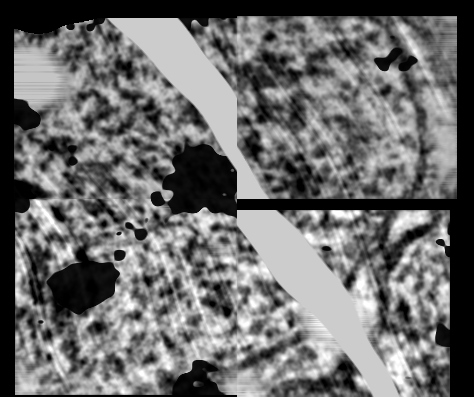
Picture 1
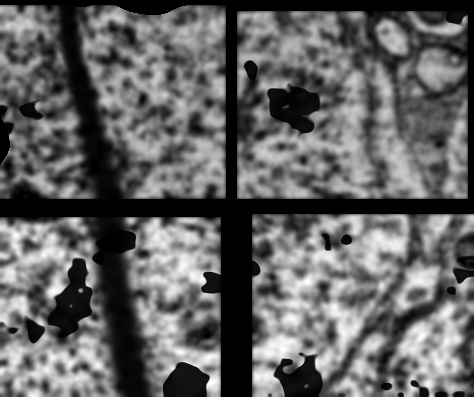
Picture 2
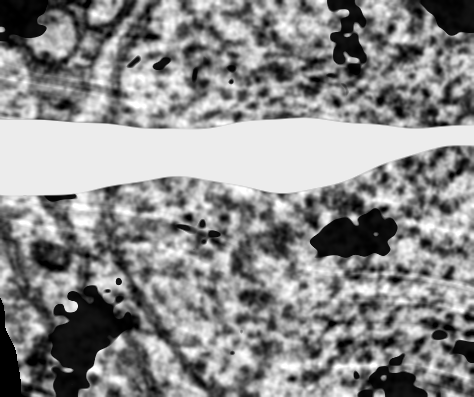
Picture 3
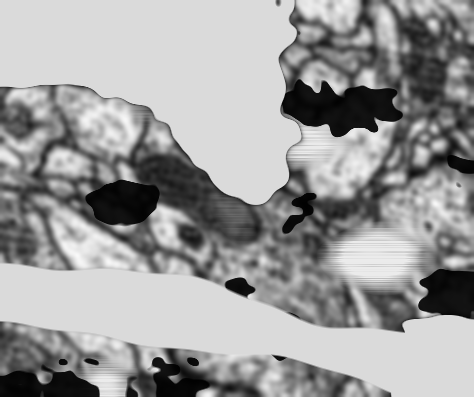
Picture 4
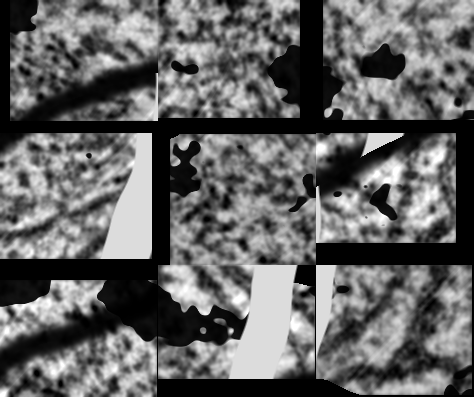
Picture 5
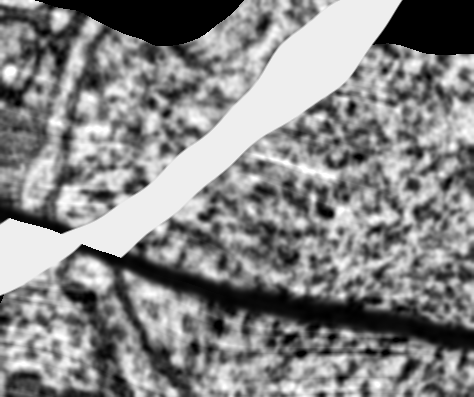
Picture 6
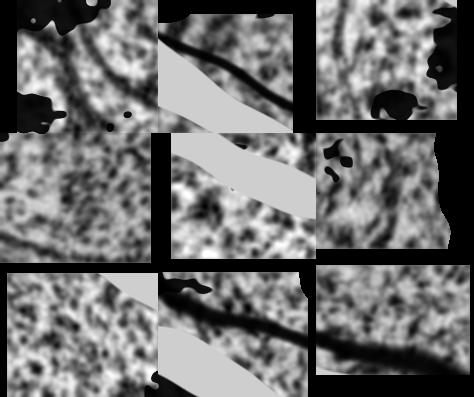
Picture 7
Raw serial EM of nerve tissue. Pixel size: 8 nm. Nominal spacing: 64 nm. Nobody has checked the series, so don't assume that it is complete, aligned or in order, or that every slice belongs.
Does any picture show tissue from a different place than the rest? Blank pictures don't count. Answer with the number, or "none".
4

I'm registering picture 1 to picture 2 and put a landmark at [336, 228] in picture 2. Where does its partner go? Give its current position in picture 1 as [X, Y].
[354, 175]

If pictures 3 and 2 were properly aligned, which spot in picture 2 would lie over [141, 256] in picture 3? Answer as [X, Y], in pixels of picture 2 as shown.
[386, 250]

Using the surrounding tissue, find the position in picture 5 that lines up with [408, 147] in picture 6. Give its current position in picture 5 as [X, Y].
[282, 230]

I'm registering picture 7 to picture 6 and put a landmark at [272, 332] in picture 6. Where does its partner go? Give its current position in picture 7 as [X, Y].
[68, 184]

